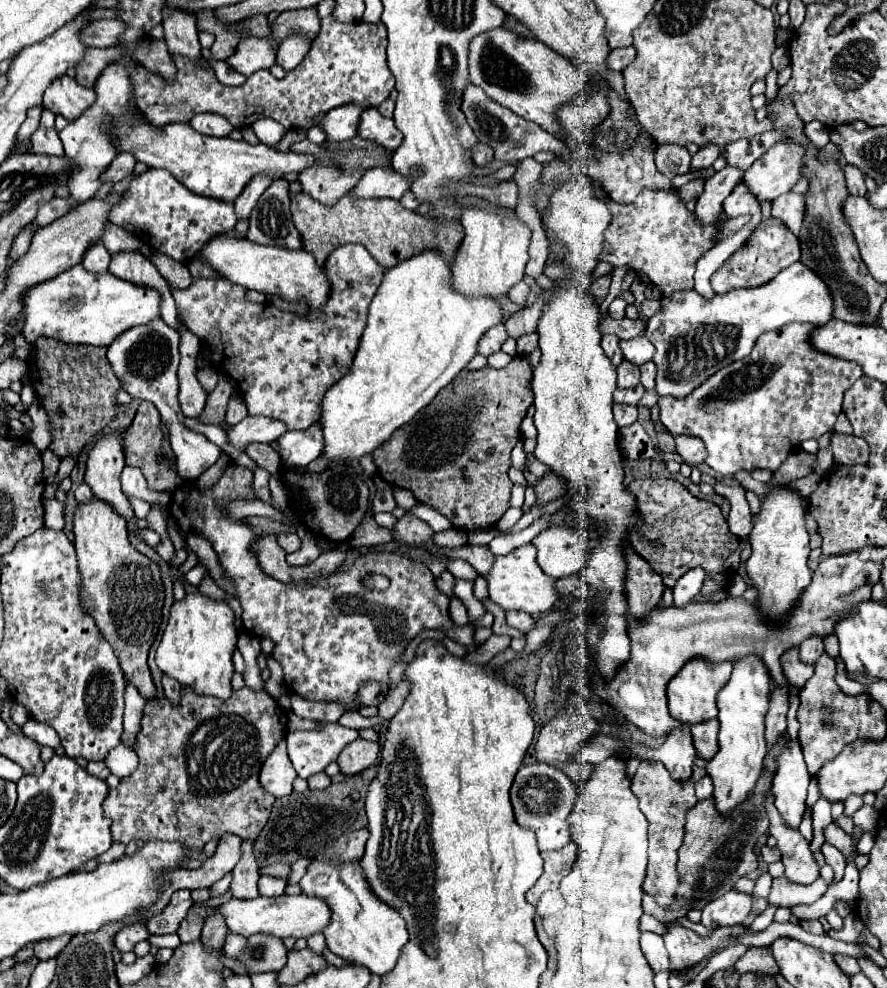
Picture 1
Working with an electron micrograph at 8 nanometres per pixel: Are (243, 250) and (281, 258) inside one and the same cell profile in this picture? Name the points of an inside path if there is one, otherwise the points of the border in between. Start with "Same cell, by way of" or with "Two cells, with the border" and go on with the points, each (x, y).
Same cell, by way of (281, 256)

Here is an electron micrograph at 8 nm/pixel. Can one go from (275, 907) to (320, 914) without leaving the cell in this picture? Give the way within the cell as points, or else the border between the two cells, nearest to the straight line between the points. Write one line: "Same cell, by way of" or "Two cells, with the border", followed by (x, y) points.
Same cell, by way of (319, 913)

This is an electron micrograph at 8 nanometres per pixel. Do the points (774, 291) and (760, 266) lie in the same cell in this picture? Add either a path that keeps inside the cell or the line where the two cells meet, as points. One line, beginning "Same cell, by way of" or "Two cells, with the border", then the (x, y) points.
Two cells, with the border (716, 294), (723, 295), (739, 288), (749, 289), (762, 286), (769, 283), (785, 268), (792, 266), (793, 262), (800, 261)

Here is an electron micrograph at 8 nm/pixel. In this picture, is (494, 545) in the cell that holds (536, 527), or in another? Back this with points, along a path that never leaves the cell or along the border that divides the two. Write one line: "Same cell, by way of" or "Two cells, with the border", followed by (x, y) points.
Same cell, by way of (534, 529)

